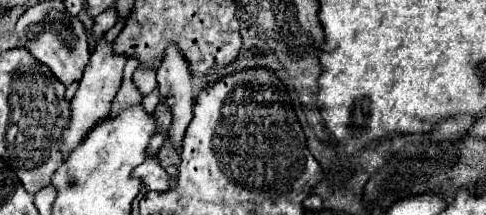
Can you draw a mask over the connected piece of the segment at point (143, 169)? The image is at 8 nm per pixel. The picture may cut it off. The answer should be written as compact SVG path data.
M156 155L146 157L144 163L140 163L134 169L134 175L138 175L144 181L144 187L148 191L168 191L170 189L170 175L166 173L166 169L160 165Z

